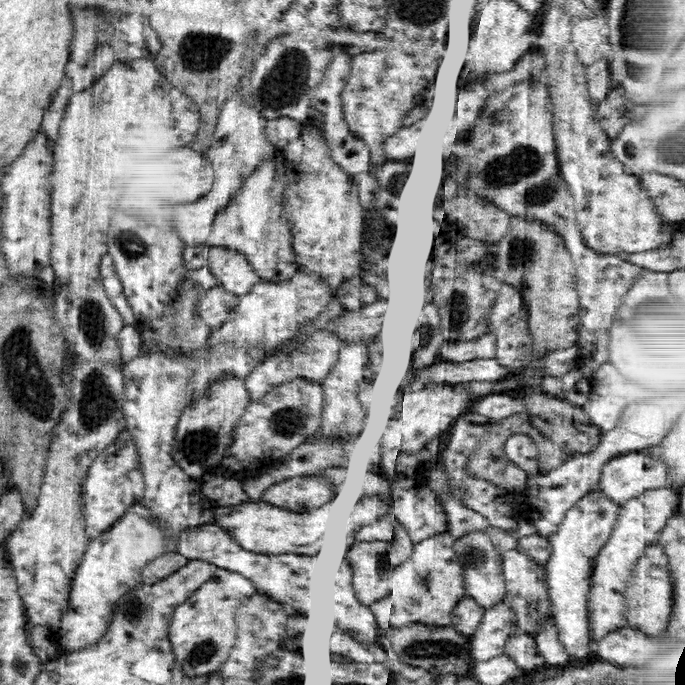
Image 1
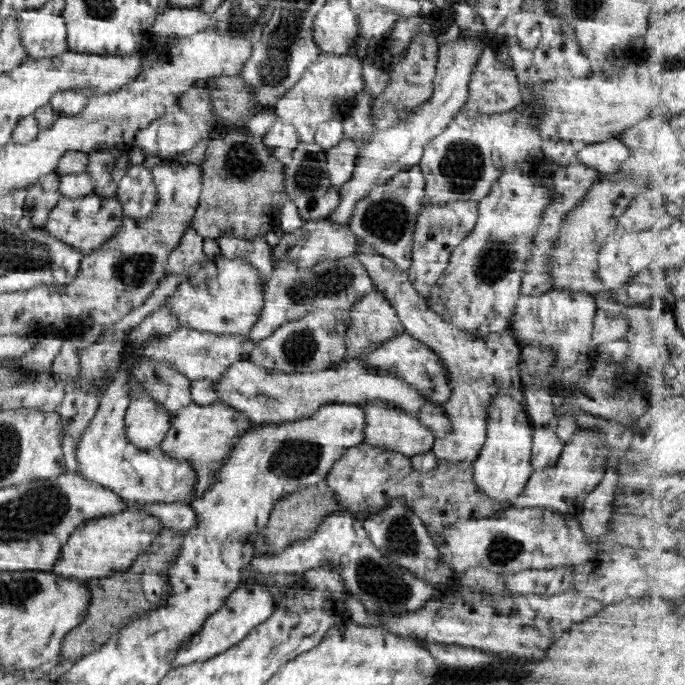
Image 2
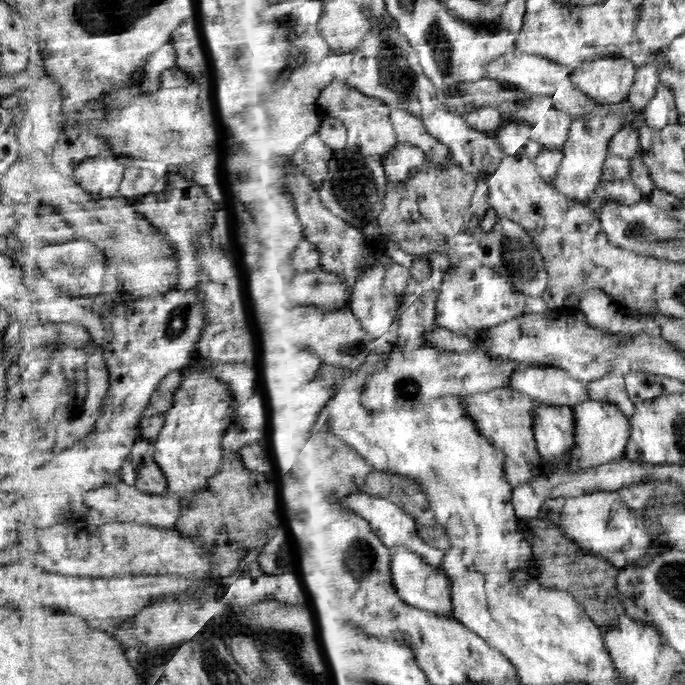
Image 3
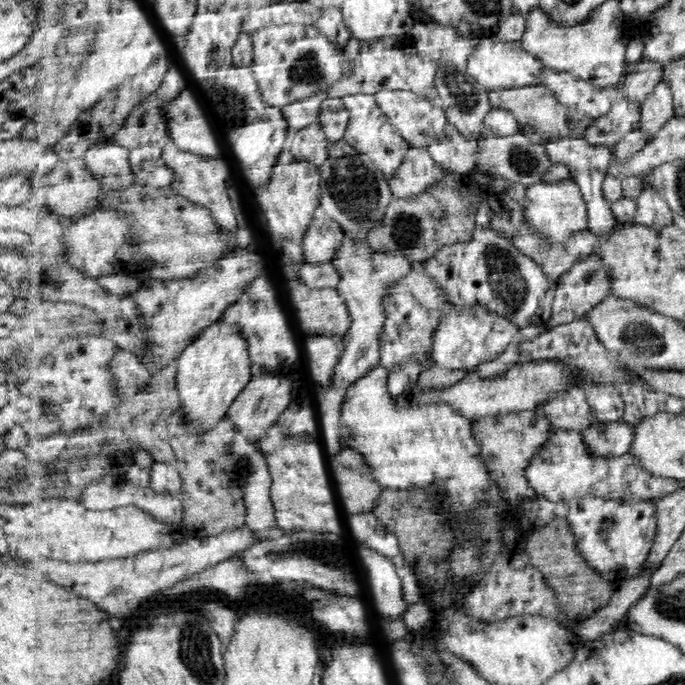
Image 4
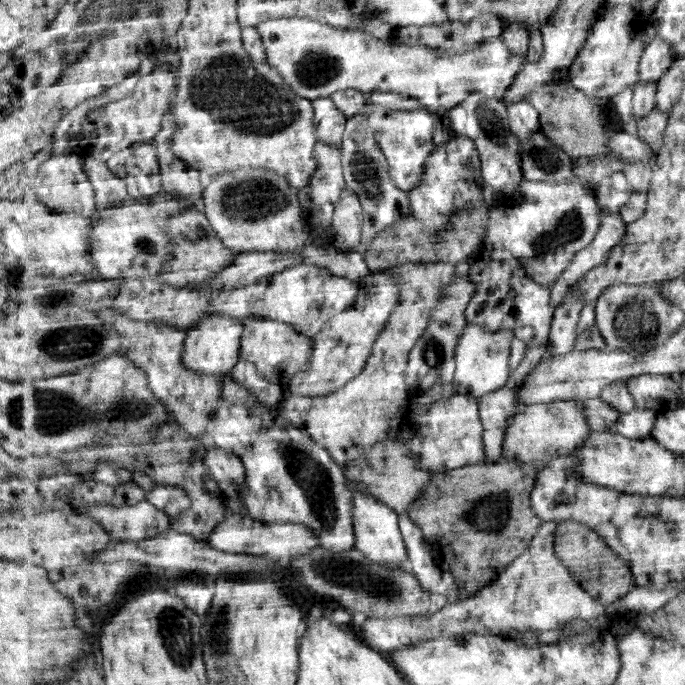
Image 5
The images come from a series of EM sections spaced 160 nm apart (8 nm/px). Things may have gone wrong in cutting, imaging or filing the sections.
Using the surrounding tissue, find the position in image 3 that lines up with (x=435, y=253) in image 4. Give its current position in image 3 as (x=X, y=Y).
(x=430, y=255)

